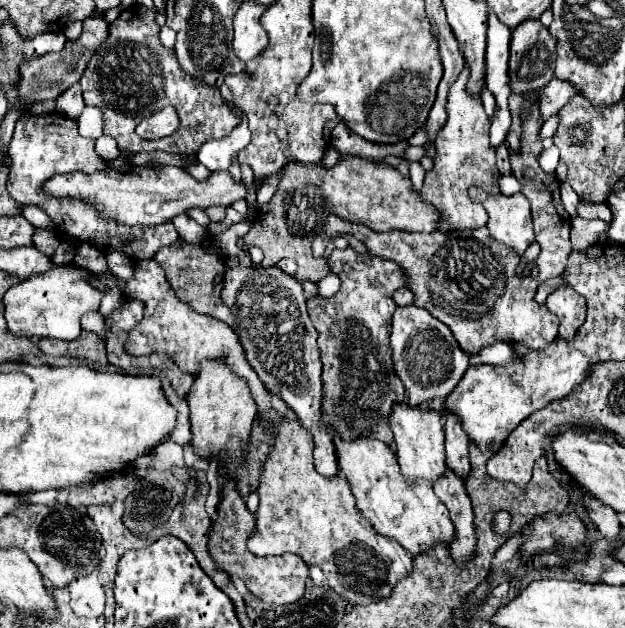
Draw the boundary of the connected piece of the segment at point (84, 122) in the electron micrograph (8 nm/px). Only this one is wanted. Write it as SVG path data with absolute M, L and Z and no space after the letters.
M86 106L84 112L80 114L78 118L78 128L80 128L80 134L86 136L86 138L100 138L104 134L104 120L102 120L102 112L100 108L90 108Z

